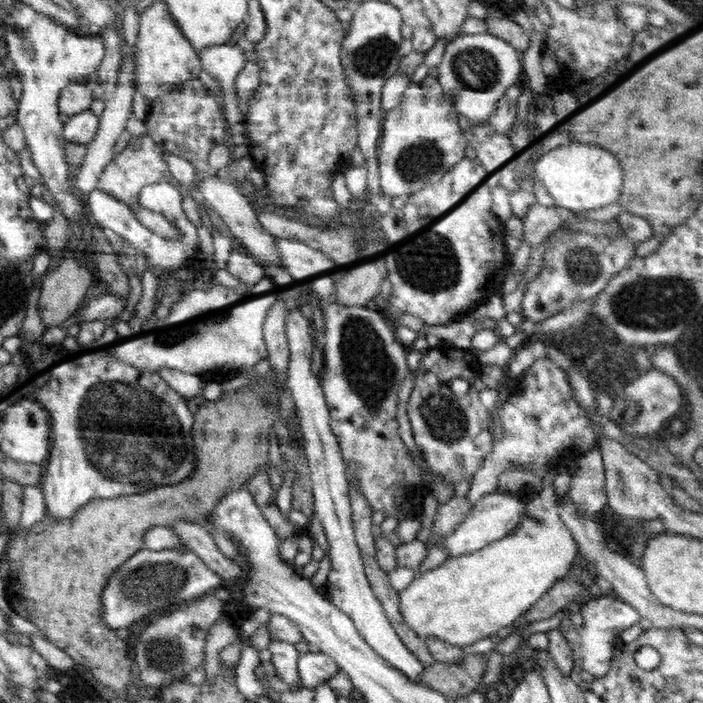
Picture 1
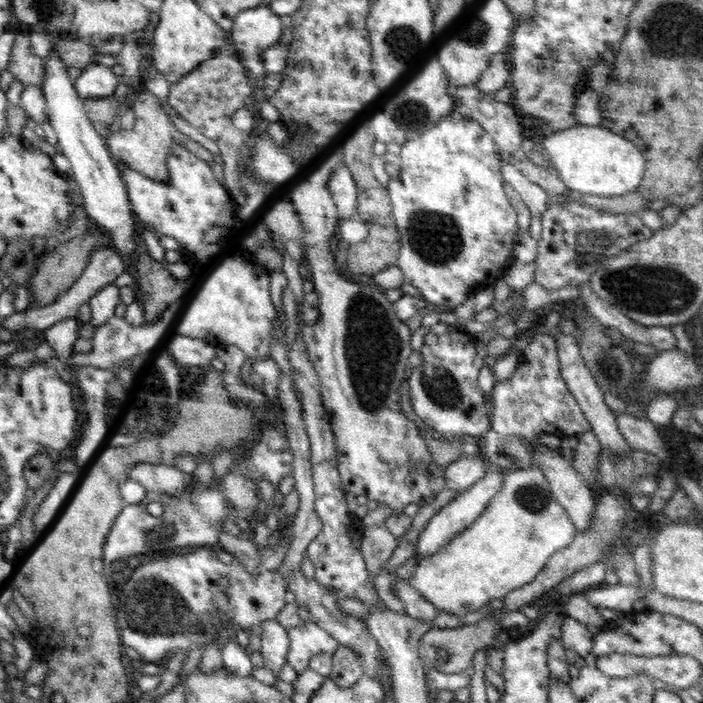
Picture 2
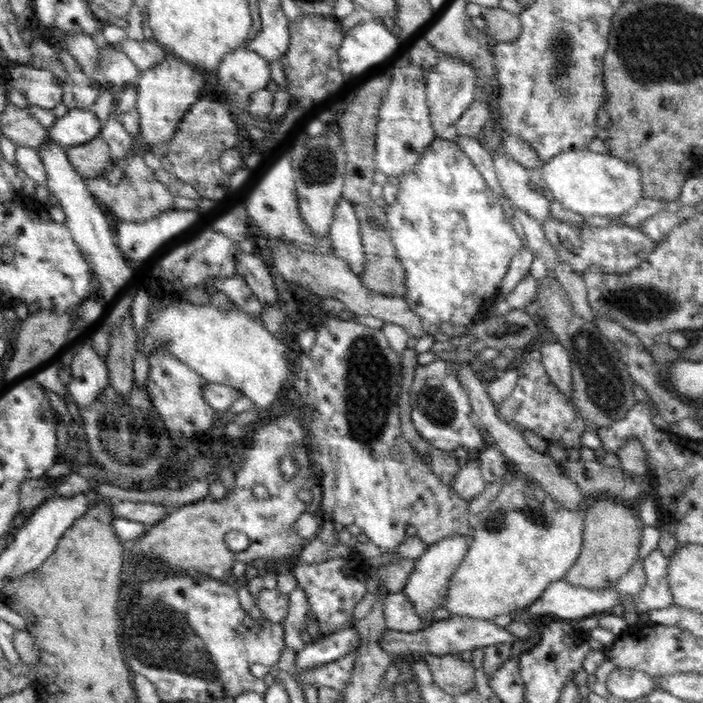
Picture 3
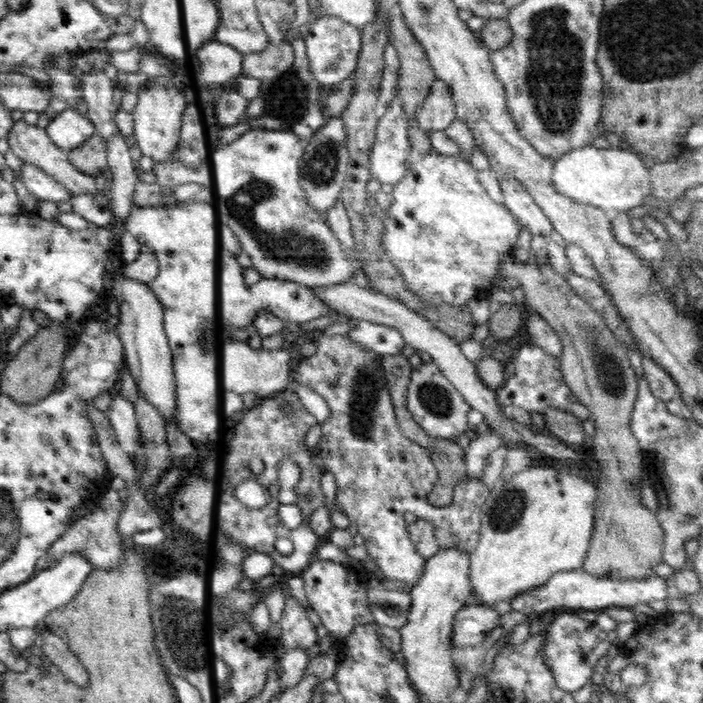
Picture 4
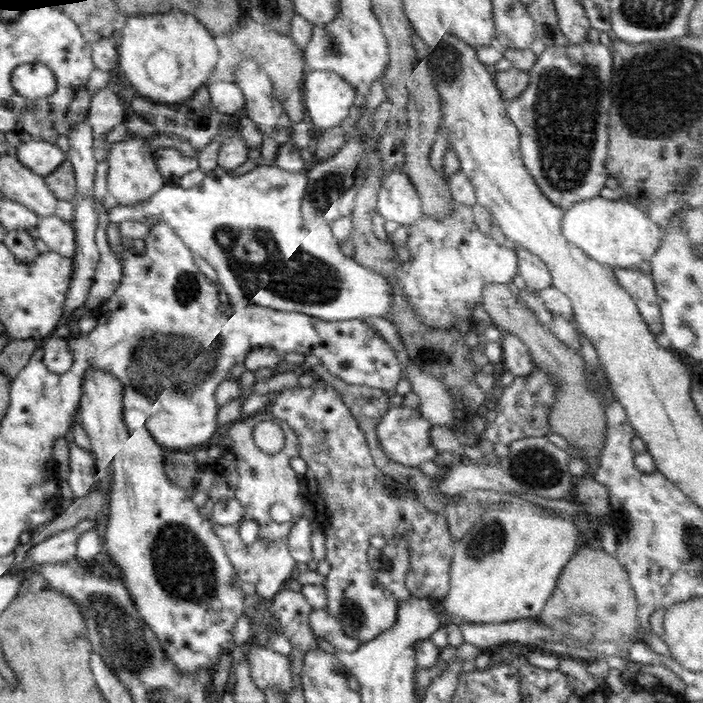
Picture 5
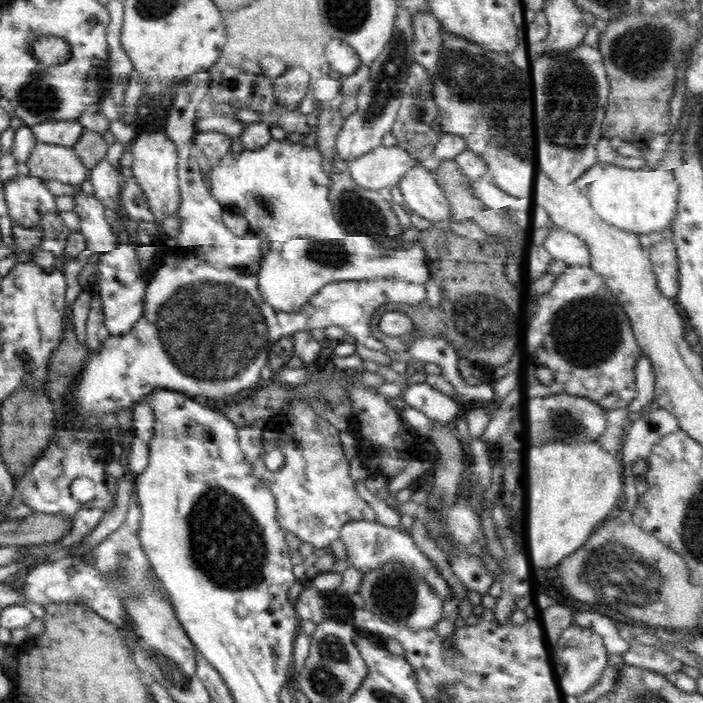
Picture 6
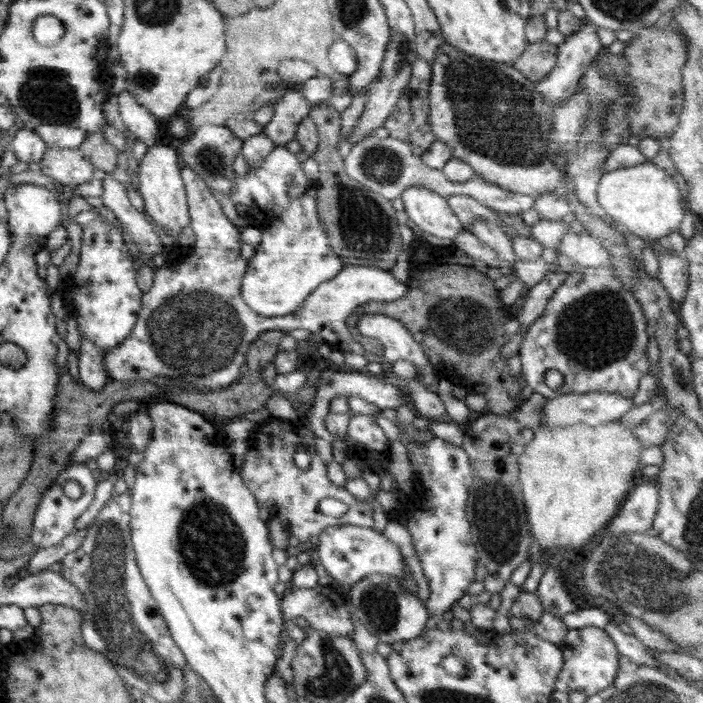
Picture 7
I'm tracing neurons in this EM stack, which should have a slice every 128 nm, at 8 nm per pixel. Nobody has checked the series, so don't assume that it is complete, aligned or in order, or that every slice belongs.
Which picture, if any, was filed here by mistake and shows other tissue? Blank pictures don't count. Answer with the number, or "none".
none

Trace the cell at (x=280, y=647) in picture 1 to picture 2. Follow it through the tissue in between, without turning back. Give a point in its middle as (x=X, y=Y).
(x=275, y=648)

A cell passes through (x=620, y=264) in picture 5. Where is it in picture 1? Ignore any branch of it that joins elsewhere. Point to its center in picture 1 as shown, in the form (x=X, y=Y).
(x=578, y=177)

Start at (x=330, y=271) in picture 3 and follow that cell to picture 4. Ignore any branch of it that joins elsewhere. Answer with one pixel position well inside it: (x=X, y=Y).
(x=358, y=303)

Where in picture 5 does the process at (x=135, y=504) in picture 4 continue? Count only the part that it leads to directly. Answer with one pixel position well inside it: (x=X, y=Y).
(x=62, y=547)

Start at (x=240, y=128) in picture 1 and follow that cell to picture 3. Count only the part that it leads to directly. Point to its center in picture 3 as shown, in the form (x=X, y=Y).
(x=242, y=73)

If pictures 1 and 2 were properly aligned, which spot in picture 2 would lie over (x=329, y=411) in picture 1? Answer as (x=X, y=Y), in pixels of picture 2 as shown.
(x=329, y=384)

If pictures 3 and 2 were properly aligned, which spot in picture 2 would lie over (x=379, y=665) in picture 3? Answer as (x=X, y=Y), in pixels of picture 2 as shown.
(x=369, y=636)

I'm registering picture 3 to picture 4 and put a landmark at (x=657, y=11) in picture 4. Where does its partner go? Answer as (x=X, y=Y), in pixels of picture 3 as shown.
(x=667, y=18)

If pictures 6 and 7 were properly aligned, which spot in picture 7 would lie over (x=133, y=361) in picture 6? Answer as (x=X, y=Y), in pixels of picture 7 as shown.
(x=121, y=362)

